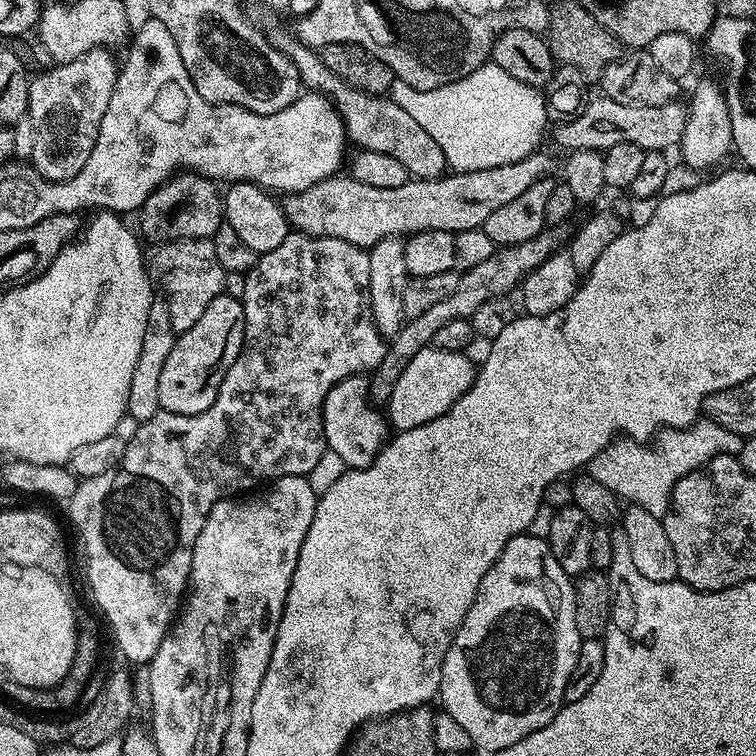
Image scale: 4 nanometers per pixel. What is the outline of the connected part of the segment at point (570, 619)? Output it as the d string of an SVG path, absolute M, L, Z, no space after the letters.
M532 535L515 536L502 550L502 554L494 562L494 566L490 566L486 578L482 578L482 586L478 586L478 594L474 598L466 618L462 618L462 626L458 626L458 630L446 650L446 658L442 662L438 693L439 703L444 703L442 705L443 711L448 712L450 718L454 718L454 722L458 722L458 726L462 726L462 730L466 730L466 734L470 734L473 745L488 754L495 754L498 750L506 750L506 746L514 746L514 742L522 742L522 738L534 734L534 730L542 730L542 726L546 726L552 721L564 704L566 682L570 678L570 670L574 670L574 661L578 659L582 637L578 634L578 626L576 625L576 589L573 577L568 576L562 570L558 558L550 550L547 539L543 535Z

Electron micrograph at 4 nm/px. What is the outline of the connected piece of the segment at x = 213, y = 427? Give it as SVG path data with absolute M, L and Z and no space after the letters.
M290 234L282 242L282 246L274 246L274 250L263 253L257 259L256 265L248 269L246 273L246 290L244 291L244 313L246 314L246 322L244 323L244 349L238 354L238 358L234 362L234 366L230 366L230 370L226 370L226 378L222 378L222 386L218 390L218 398L214 398L214 402L210 406L210 410L202 410L202 414L194 414L193 416L183 416L182 414L174 414L173 412L159 411L154 414L154 418L143 421L139 425L140 428L133 434L132 440L127 441L124 449L124 457L122 462L112 472L106 474L98 474L98 478L86 478L77 483L74 494L66 501L68 508L68 516L72 519L72 524L76 527L76 532L80 535L80 544L84 547L84 564L88 567L88 588L92 591L92 596L96 599L96 604L100 607L102 615L108 619L108 624L112 627L112 636L116 639L116 644L120 647L120 652L132 664L147 665L153 658L154 654L158 654L158 646L164 641L164 635L168 633L178 615L178 609L182 604L182 597L185 595L188 587L188 576L192 572L192 547L198 538L198 534L202 530L202 526L208 520L210 510L219 500L227 500L229 498L239 497L241 494L247 493L249 490L255 489L257 486L263 485L265 482L281 480L284 476L307 476L310 470L314 470L314 465L318 462L318 458L322 458L322 454L326 451L324 442L324 403L326 402L326 394L330 394L332 387L338 382L342 382L348 376L359 376L361 374L371 374L378 366L378 362L382 362L384 357L384 349L386 347L385 337L380 335L380 331L376 329L376 324L372 320L372 311L370 310L370 298L368 291L370 290L370 258L365 249L354 246L350 242L346 242L342 238L326 238L325 236L306 236L303 234Z

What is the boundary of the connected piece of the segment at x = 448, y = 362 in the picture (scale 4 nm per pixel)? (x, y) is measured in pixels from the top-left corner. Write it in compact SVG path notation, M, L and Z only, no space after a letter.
M431 346L423 348L410 360L388 399L386 414L397 430L414 429L440 417L471 386L476 373L475 363L465 353L443 351Z

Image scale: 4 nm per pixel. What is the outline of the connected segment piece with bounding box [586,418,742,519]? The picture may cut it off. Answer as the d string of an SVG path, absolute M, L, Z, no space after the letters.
M707 418L699 419L691 428L665 428L661 429L653 439L652 445L645 446L641 441L631 438L617 438L602 449L587 465L587 473L602 486L626 502L648 510L650 514L663 519L668 512L669 502L672 500L674 486L686 474L700 468L710 458L719 455L739 453L742 437L736 432L730 432L718 423Z

